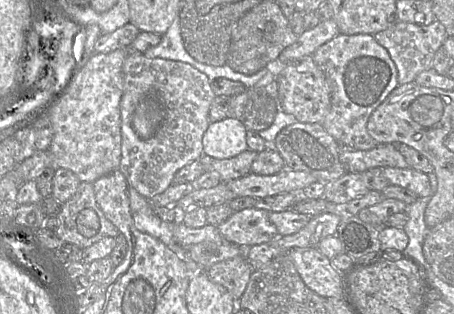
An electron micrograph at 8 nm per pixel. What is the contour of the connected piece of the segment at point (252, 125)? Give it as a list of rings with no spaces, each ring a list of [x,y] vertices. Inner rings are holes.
[[[277,80],[266,87],[252,87],[243,94],[231,96],[227,117],[242,122],[248,131],[263,131],[271,126],[281,110],[277,96]]]

